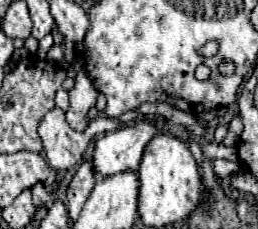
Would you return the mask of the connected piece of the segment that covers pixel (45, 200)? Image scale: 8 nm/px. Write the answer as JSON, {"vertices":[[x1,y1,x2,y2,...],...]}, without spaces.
{"vertices":[[39,182,39,184,35,184,33,188,31,188,31,194,33,194,33,204,37,206,37,208,41,208,41,206,47,206,49,202,51,202,51,194,45,190,45,186]]}

